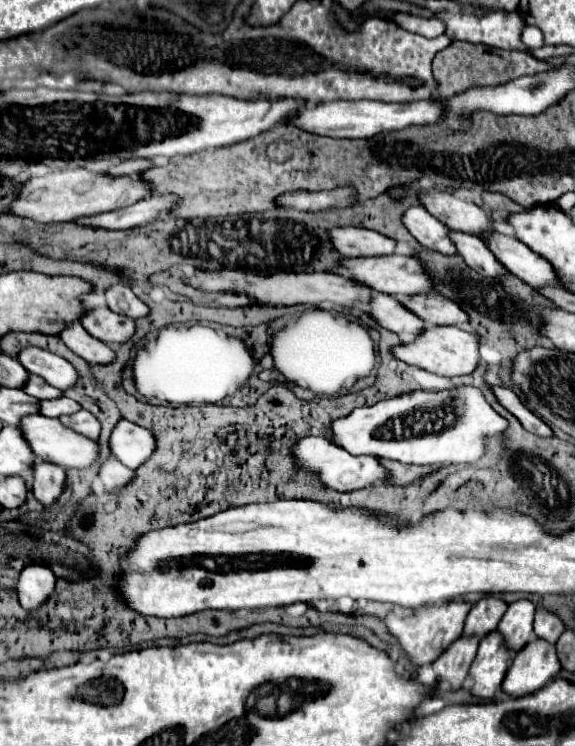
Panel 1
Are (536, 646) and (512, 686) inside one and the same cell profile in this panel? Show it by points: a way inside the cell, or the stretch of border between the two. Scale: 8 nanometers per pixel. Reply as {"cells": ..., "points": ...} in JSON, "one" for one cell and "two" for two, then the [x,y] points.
{"cells":"one","points":[[530,670]]}

